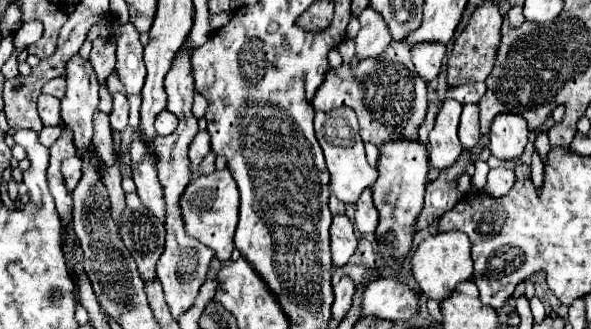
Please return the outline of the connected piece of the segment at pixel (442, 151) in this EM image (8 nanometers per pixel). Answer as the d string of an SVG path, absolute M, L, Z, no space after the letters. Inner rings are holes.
M446 100L436 116L436 126L430 132L430 164L434 168L448 168L462 154L458 140L458 120L462 104L458 100Z

